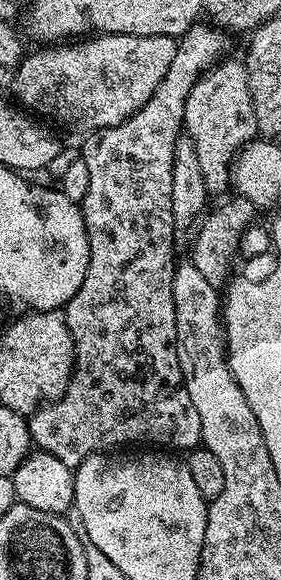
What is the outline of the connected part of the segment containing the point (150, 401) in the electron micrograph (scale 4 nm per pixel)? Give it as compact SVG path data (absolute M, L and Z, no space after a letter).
M197 23L184 32L184 36L176 42L176 54L170 62L170 71L166 71L166 79L158 83L158 91L150 98L137 113L130 115L118 127L106 127L87 134L84 141L84 153L82 159L90 170L90 191L86 191L86 199L82 202L82 212L86 231L88 232L88 266L86 267L86 279L82 279L82 287L64 306L62 316L68 324L68 330L74 341L74 363L72 364L72 378L66 387L66 391L54 401L49 401L40 406L35 413L28 417L28 430L32 436L33 446L39 452L54 455L61 463L66 463L73 471L86 460L92 453L102 453L111 450L111 445L132 445L137 441L140 447L159 447L164 451L191 451L201 444L202 419L198 419L198 410L194 403L190 403L190 395L184 386L182 367L178 363L178 327L174 315L174 271L178 264L176 257L176 240L178 234L174 227L174 211L172 210L172 192L174 191L174 143L182 135L184 128L184 112L186 111L186 95L190 95L190 87L198 83L198 79L211 69L217 61L225 56L228 49L229 38L221 30L208 23Z

